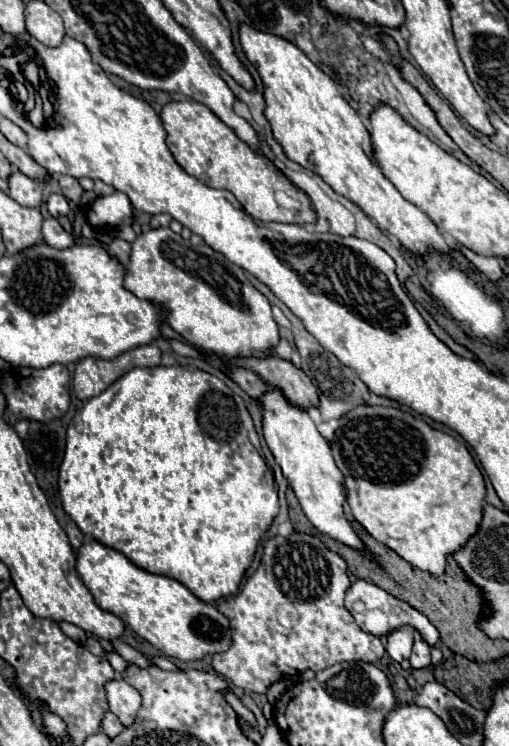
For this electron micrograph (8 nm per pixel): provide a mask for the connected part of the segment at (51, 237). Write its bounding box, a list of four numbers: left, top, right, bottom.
[42,216,74,248]

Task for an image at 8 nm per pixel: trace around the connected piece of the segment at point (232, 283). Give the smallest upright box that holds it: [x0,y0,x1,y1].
[124,228,280,358]

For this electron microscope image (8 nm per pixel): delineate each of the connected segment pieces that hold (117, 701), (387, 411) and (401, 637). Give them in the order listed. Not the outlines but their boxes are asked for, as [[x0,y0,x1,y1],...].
[[106,680,142,728],[330,404,486,576],[386,628,414,662]]

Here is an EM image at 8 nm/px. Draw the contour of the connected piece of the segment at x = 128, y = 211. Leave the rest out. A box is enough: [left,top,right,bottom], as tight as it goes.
[86,192,132,228]

